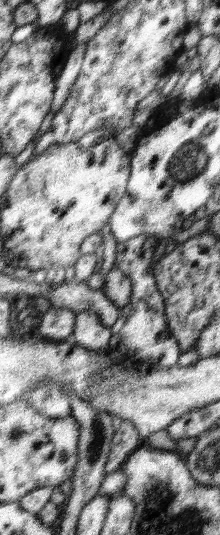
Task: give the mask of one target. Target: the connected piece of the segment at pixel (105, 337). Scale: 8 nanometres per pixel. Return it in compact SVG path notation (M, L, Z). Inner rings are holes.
M77 312L78 328L74 338L82 346L91 350L107 353L110 349L114 329L108 327L96 312Z

